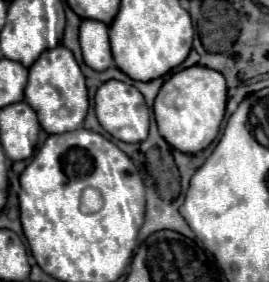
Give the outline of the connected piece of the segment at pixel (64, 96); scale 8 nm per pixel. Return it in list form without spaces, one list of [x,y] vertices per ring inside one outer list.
[[[60,44],[54,50],[42,52],[42,56],[30,66],[30,78],[24,100],[36,110],[38,122],[46,130],[46,134],[62,134],[66,130],[82,128],[90,108],[88,90],[84,74],[80,72],[80,66],[76,64],[72,52],[66,46]]]

